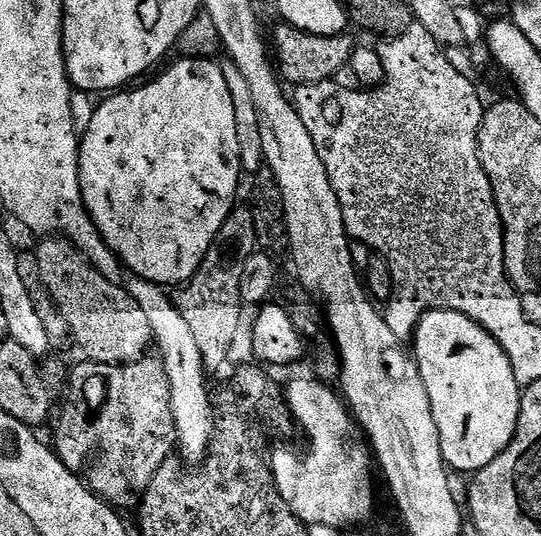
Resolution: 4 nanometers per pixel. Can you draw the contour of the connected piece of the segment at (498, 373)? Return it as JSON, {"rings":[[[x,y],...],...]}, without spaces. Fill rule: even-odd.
{"rings":[[[443,308],[432,309],[428,319],[422,318],[417,323],[411,352],[417,361],[423,386],[427,386],[427,398],[431,398],[431,414],[435,414],[435,426],[439,426],[439,442],[446,465],[454,473],[472,474],[495,462],[503,449],[509,447],[511,438],[517,432],[521,409],[523,389],[515,382],[515,370],[509,361],[509,353],[499,346],[499,342],[495,342],[495,338],[483,326],[463,314]]]}

